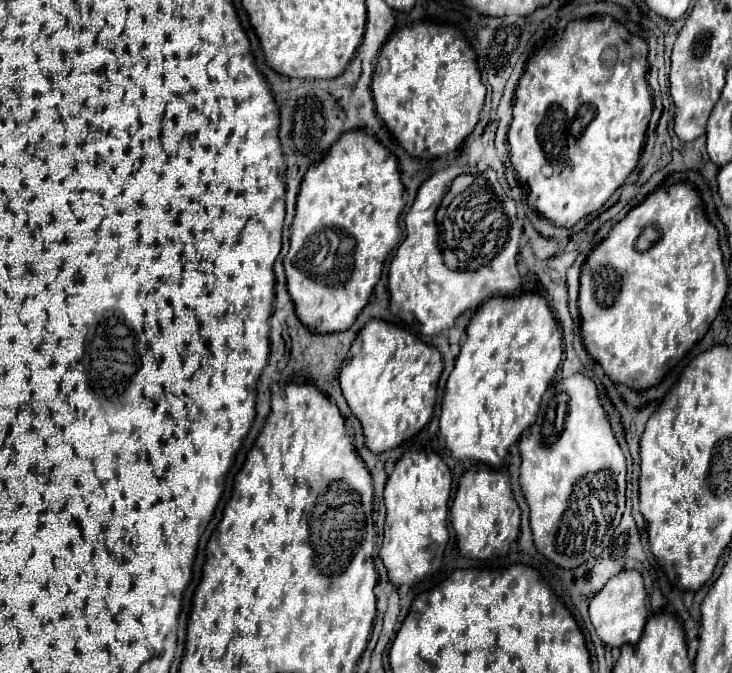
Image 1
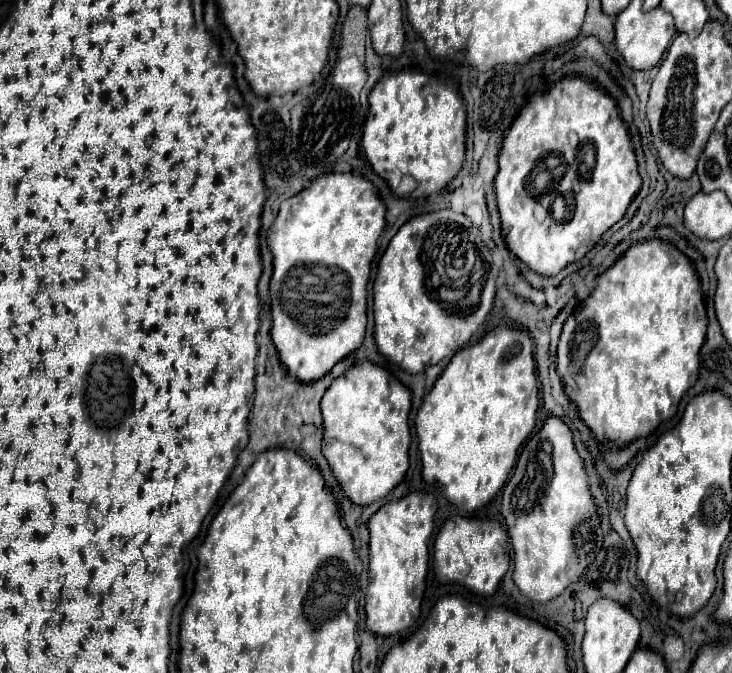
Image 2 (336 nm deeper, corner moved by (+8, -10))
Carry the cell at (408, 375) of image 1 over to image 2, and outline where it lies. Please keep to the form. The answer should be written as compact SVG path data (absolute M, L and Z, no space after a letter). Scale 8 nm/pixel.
M373 362L355 364L349 372L339 376L331 388L325 392L321 400L323 414L323 446L321 452L327 458L341 492L355 506L369 506L381 498L385 498L405 476L409 468L409 410L411 410L411 390L403 386L397 378L393 378L385 368Z

